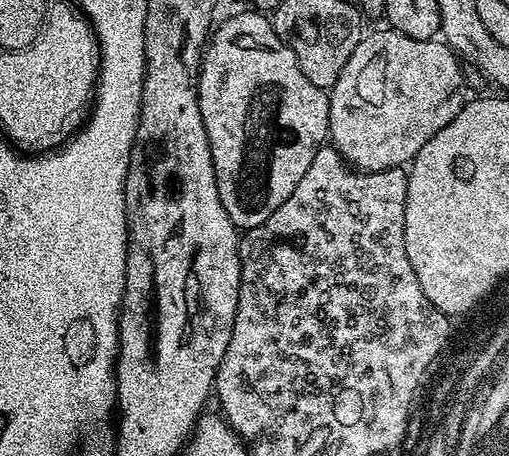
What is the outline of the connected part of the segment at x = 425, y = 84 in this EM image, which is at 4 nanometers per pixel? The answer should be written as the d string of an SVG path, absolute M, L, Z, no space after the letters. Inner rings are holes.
M389 27L378 29L375 33L367 32L359 41L356 51L352 51L352 59L348 59L348 63L344 63L344 71L340 71L340 79L336 79L334 86L328 91L330 98L330 132L328 141L333 148L346 160L346 164L364 173L375 173L376 171L384 171L385 169L401 169L409 166L414 156L420 151L420 147L424 147L424 143L428 143L428 139L432 139L432 135L436 135L436 131L444 131L444 127L448 127L448 123L452 123L452 119L456 119L456 115L464 104L464 96L462 97L462 69L463 62L457 53L441 39L412 39L408 35L398 33Z

